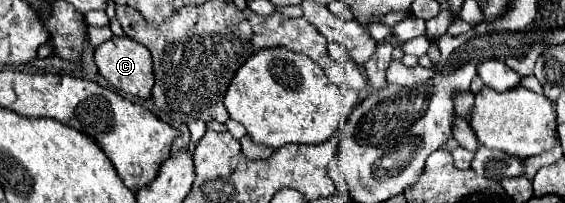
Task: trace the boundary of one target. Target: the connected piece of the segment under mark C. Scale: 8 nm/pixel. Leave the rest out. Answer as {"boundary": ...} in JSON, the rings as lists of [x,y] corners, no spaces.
{"boundary":[[[112,36],[108,42],[100,44],[94,54],[98,72],[118,90],[124,90],[138,98],[150,98],[152,86],[154,86],[154,74],[152,74],[152,56],[150,50],[136,40],[128,36]]]}

